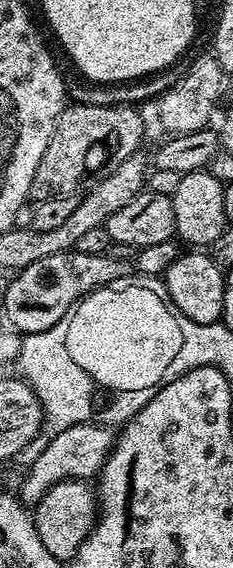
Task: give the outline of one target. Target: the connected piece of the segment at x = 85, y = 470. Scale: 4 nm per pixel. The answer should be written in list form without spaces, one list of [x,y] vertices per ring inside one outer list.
[[[88,423],[85,425],[74,425],[58,430],[55,438],[36,455],[19,485],[17,496],[24,506],[34,507],[57,483],[62,481],[74,481],[76,479],[91,479],[102,470],[103,464],[107,462],[107,456],[117,440],[116,434],[110,433],[108,426],[103,423]]]

